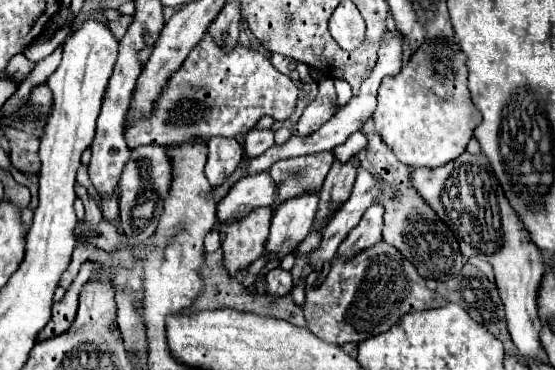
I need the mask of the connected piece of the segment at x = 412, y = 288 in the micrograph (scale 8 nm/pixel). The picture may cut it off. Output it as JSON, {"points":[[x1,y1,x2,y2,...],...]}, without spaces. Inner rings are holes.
{"points":[[376,243,358,255,344,259,334,257,330,271,318,289,306,291,304,317,308,329,328,343,360,343,372,335,388,331,404,313,434,309,444,305,436,291,426,287,414,265,392,245]]}

